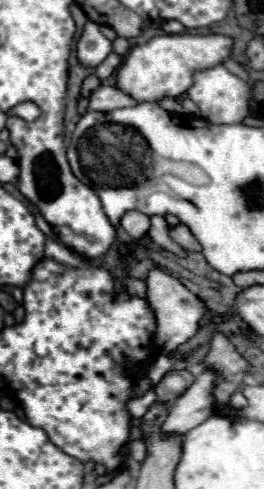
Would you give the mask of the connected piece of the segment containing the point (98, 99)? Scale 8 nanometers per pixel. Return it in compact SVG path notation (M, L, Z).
M98 86L90 94L88 110L92 110L92 112L112 112L112 110L134 106L134 104L136 104L136 100L132 100L128 94L120 92L118 88L114 88L114 86Z

